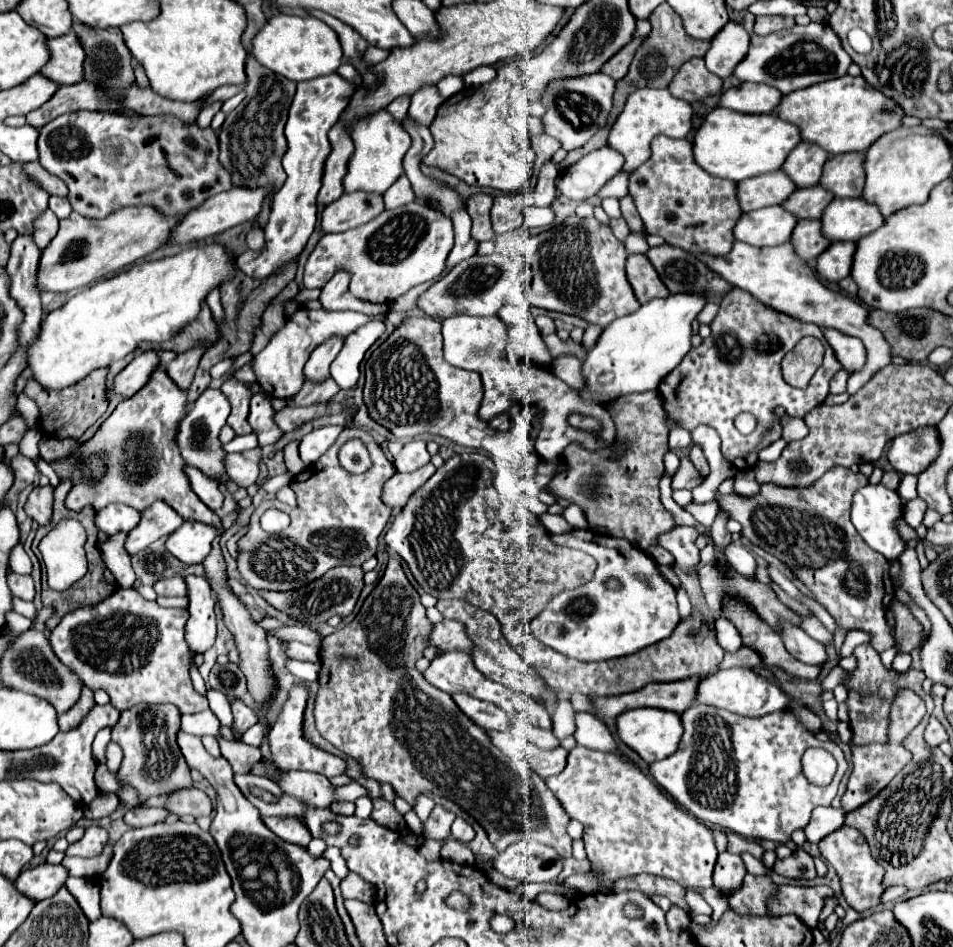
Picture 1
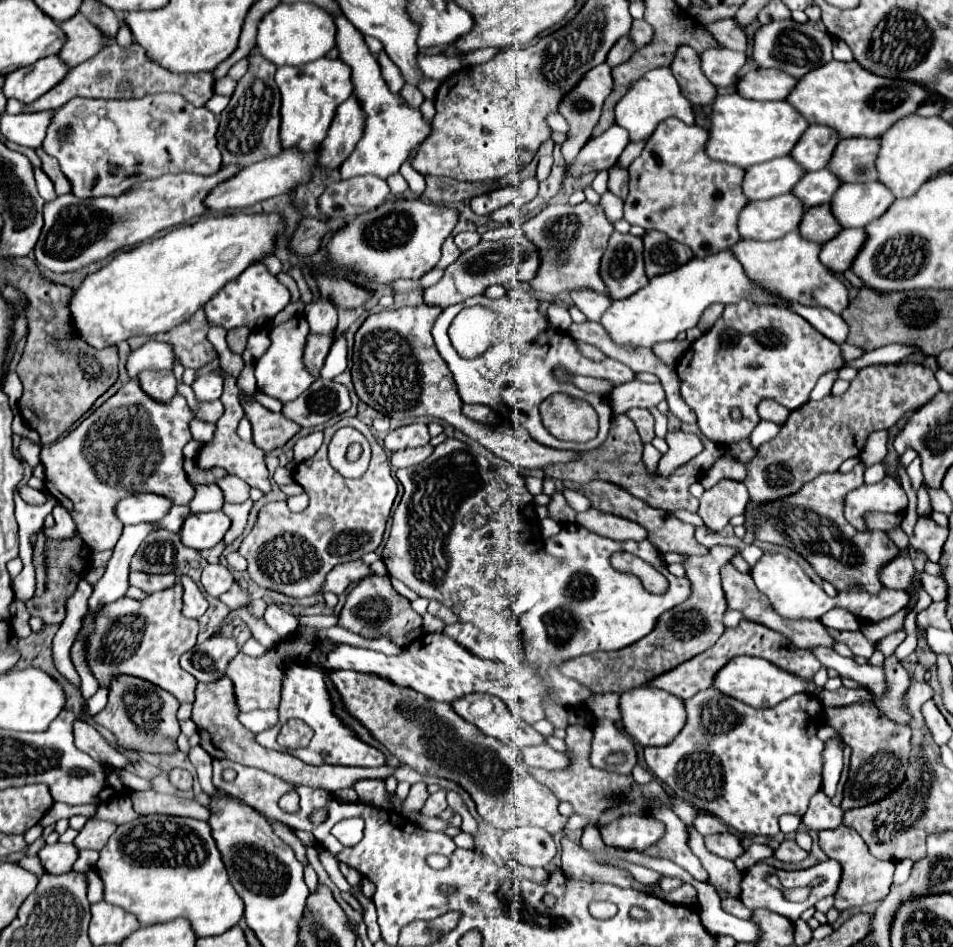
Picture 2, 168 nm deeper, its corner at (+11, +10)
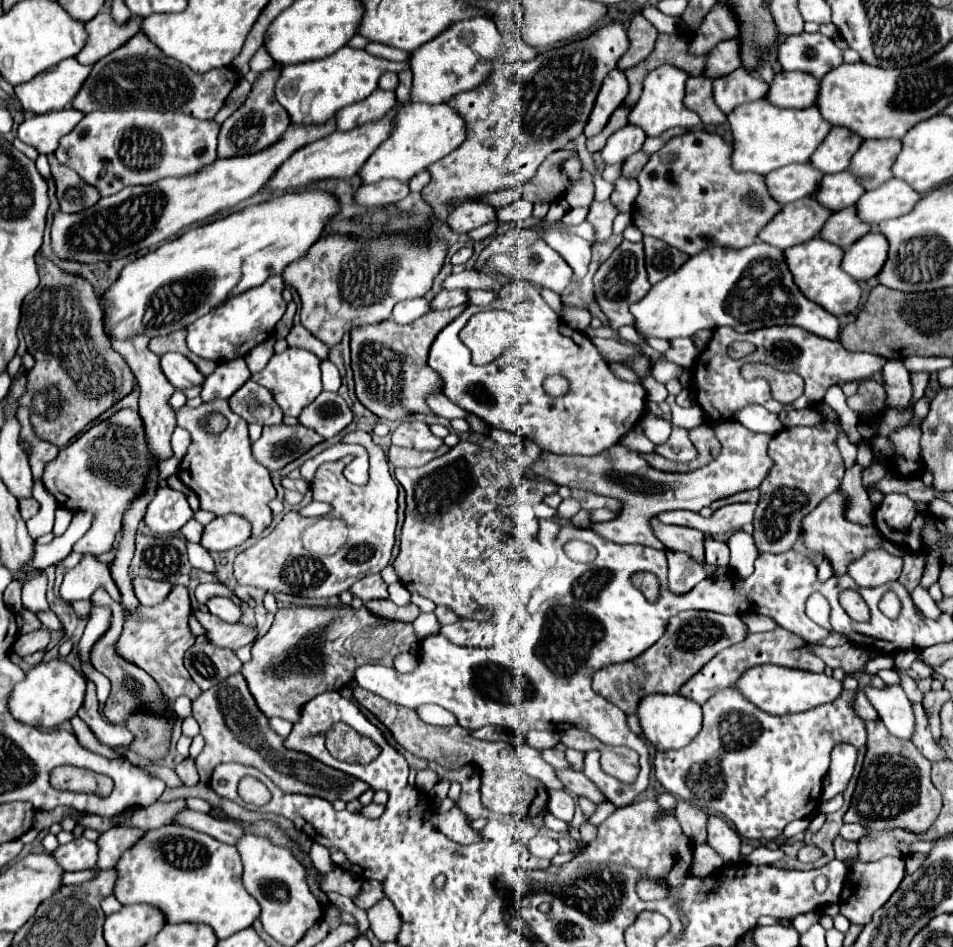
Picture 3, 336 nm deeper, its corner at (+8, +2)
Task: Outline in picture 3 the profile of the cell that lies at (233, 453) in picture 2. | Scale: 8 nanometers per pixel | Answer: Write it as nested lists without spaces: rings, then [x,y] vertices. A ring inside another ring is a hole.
[[[221,399],[202,403],[197,409],[183,405],[181,409],[175,411],[175,417],[177,417],[177,427],[187,429],[191,435],[191,445],[185,457],[181,459],[177,477],[191,491],[197,493],[201,509],[211,511],[216,516],[225,516],[227,513],[243,515],[253,525],[253,537],[261,537],[261,533],[271,523],[269,501],[275,499],[277,491],[271,483],[269,471],[261,463],[257,463],[251,453],[251,439],[247,435],[247,423],[229,409],[227,400]],[[209,413],[221,413],[227,417],[229,425],[221,435],[209,435],[201,427],[201,421]]]

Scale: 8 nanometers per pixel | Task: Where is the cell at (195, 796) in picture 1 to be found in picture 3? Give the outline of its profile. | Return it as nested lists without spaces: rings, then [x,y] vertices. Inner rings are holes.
[[[185,757],[177,767],[175,767],[179,779],[185,785],[197,785],[199,783],[199,775],[197,775],[197,767],[195,767],[195,759],[193,757]]]

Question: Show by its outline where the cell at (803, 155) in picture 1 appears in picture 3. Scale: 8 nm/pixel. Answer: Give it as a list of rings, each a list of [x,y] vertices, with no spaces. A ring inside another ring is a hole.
[[[833,127],[829,137],[825,137],[823,145],[811,157],[811,165],[821,169],[823,173],[839,173],[849,167],[853,153],[861,147],[861,137],[845,127]]]

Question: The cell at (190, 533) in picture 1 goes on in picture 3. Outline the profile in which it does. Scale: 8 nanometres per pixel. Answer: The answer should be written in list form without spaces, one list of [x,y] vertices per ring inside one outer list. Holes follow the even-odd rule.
[[[241,515],[215,517],[203,533],[201,545],[207,551],[229,551],[233,547],[243,545],[251,537],[251,525]]]

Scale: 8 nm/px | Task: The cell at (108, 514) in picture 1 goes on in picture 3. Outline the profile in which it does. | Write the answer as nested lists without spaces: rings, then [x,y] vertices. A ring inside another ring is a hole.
[[[161,485],[147,507],[145,523],[153,533],[177,533],[191,517],[193,509],[189,507],[187,497],[181,491]]]

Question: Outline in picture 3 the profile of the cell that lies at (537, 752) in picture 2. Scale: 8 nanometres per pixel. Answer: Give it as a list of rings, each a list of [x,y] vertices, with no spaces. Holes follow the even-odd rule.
[[[557,771],[557,777],[561,779],[561,783],[577,797],[587,797],[589,801],[593,801],[595,805],[601,805],[601,803],[607,803],[605,801],[605,795],[597,789],[597,785],[593,785],[593,781],[589,781],[583,773],[579,771]]]

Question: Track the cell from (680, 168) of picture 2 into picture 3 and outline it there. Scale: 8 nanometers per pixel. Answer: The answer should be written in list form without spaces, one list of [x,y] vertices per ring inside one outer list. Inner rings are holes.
[[[703,129],[689,131],[687,135],[673,137],[663,149],[651,155],[649,163],[639,173],[641,193],[635,201],[633,223],[643,235],[653,235],[669,245],[681,249],[687,255],[697,255],[707,247],[747,247],[757,241],[757,233],[781,211],[781,205],[769,197],[765,189],[763,175],[757,173],[739,173],[731,165],[733,147],[723,141],[723,137],[715,133],[707,133]]]

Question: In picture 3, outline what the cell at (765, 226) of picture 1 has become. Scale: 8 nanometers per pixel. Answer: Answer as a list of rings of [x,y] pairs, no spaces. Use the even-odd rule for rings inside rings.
[[[813,197],[783,205],[781,213],[769,221],[769,225],[759,233],[759,241],[769,243],[779,249],[787,249],[817,237],[833,211],[819,205]]]

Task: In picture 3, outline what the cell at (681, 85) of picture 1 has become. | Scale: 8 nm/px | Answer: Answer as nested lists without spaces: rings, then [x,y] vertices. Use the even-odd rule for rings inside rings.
[[[689,77],[687,87],[685,87],[685,101],[689,109],[693,109],[703,125],[721,125],[727,121],[727,115],[715,105],[713,101],[713,91],[711,91],[711,81],[705,77]]]

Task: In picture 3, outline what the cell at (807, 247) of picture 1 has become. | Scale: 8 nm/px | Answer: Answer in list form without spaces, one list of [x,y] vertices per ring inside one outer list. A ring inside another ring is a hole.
[[[851,205],[829,217],[829,221],[825,223],[825,227],[821,231],[821,237],[843,249],[849,249],[857,239],[861,239],[863,235],[867,235],[873,229],[875,229],[873,225],[869,225],[857,217],[857,209],[855,209],[855,205]]]

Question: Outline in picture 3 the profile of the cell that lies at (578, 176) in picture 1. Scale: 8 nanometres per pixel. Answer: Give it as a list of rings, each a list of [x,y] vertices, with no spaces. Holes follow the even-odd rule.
[[[625,125],[619,131],[615,131],[609,139],[607,145],[603,147],[601,155],[603,161],[609,163],[623,163],[629,155],[641,151],[643,141],[645,141],[645,131],[637,129],[637,125]]]

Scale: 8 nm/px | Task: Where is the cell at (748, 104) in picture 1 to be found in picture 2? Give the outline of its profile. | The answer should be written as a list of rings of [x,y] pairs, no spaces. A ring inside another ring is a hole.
[[[756,69],[738,81],[736,93],[756,101],[784,101],[796,83],[798,79],[778,69]]]

